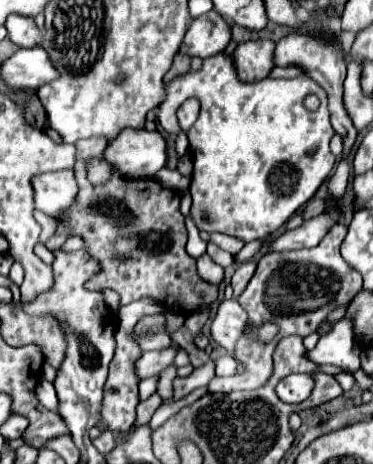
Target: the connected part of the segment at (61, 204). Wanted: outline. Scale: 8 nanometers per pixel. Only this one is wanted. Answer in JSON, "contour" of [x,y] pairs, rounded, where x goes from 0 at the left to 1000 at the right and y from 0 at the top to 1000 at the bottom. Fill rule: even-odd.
{"contour":[[[142,369],[94,381],[94,442],[105,455],[137,468],[169,468],[174,455],[201,438],[212,399],[196,369]]]}

